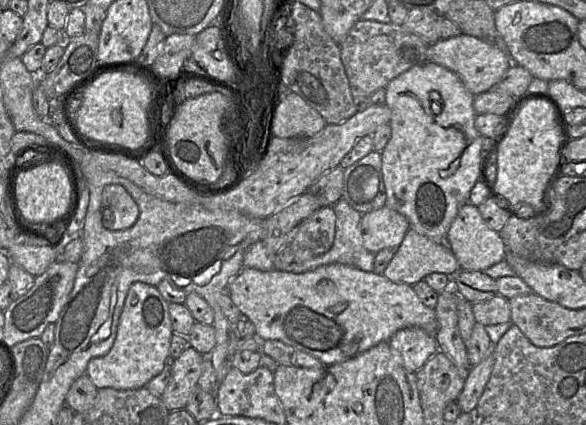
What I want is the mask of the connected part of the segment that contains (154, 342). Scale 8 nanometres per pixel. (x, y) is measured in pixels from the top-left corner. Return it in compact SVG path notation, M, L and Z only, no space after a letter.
M135 282L130 286L113 346L105 356L92 358L87 365L86 375L97 389L139 389L162 372L170 356L174 333L168 305L157 287L143 282Z

